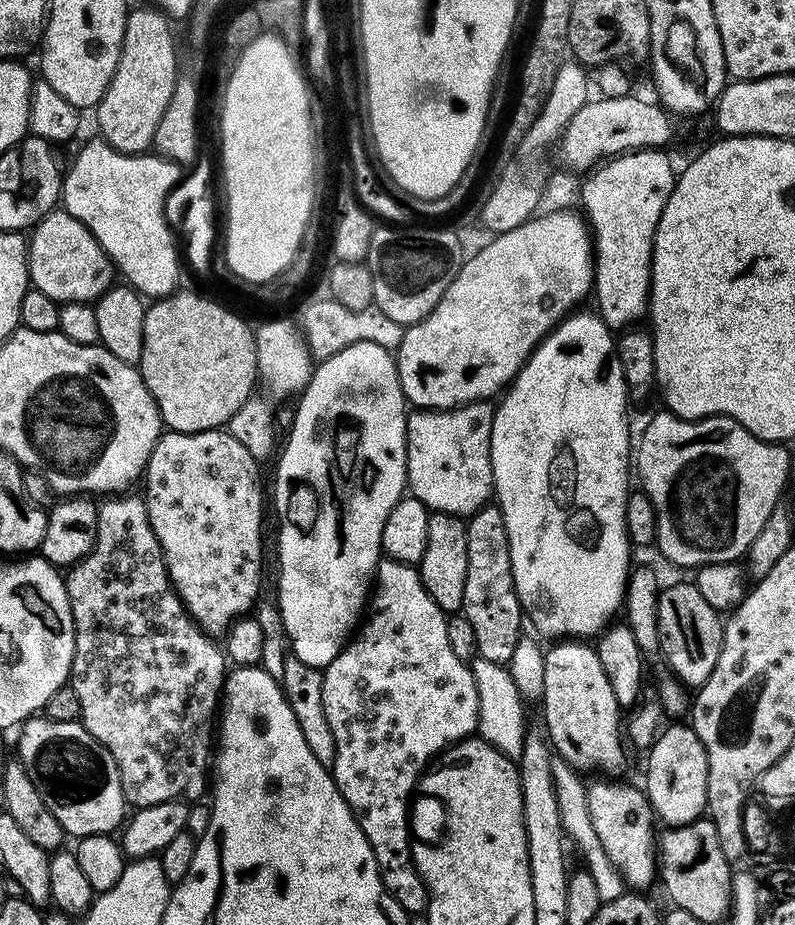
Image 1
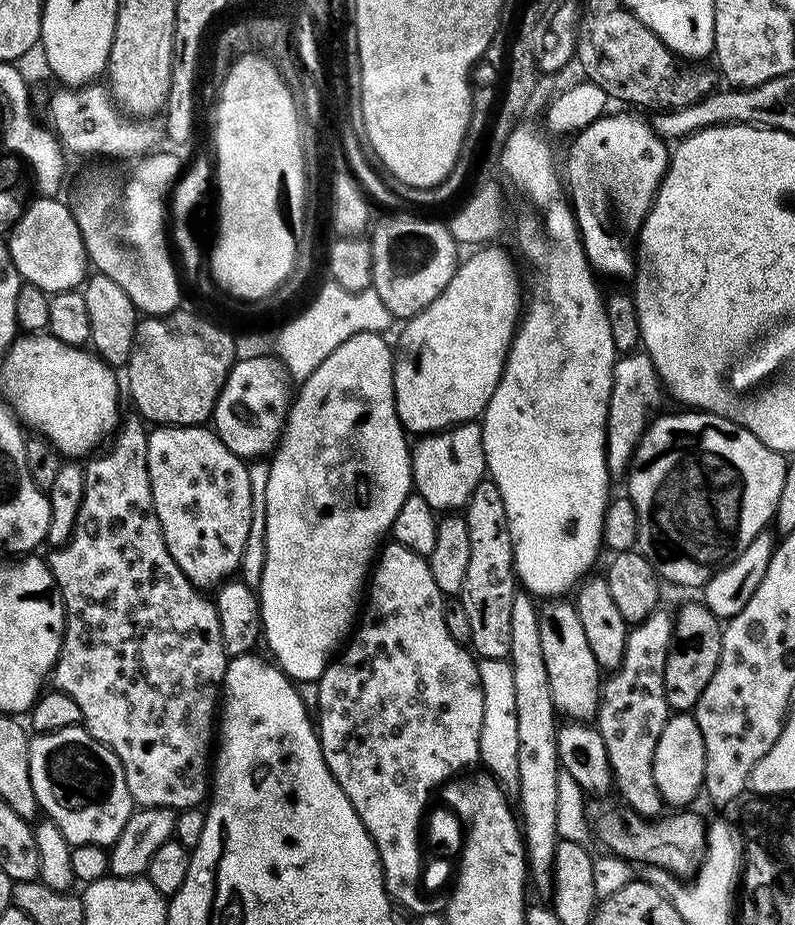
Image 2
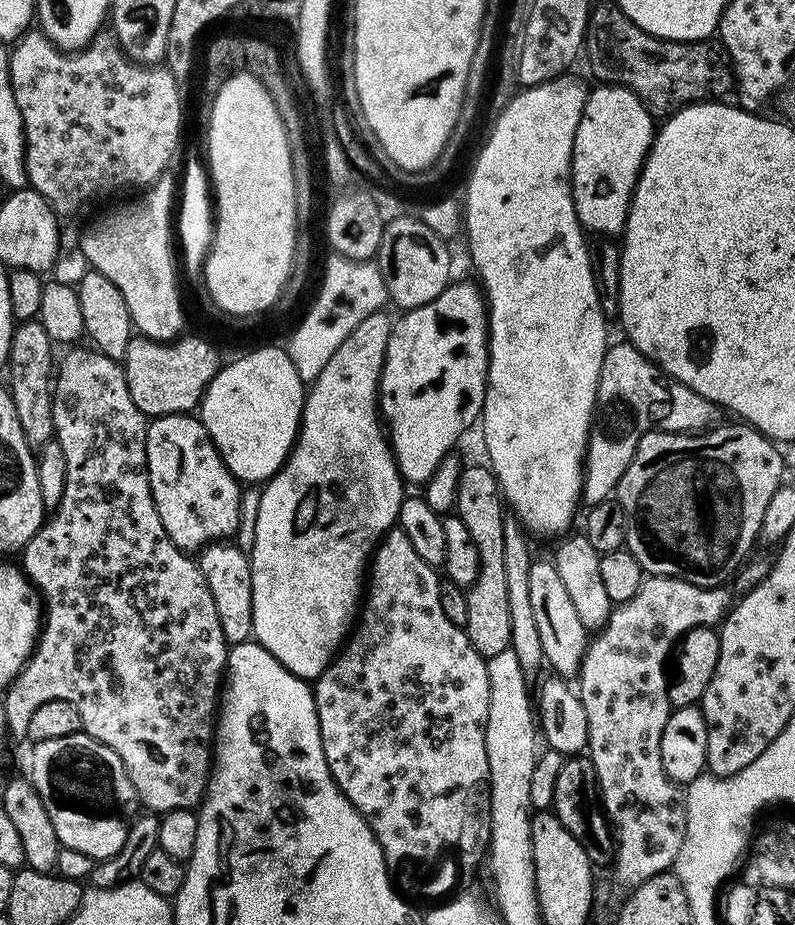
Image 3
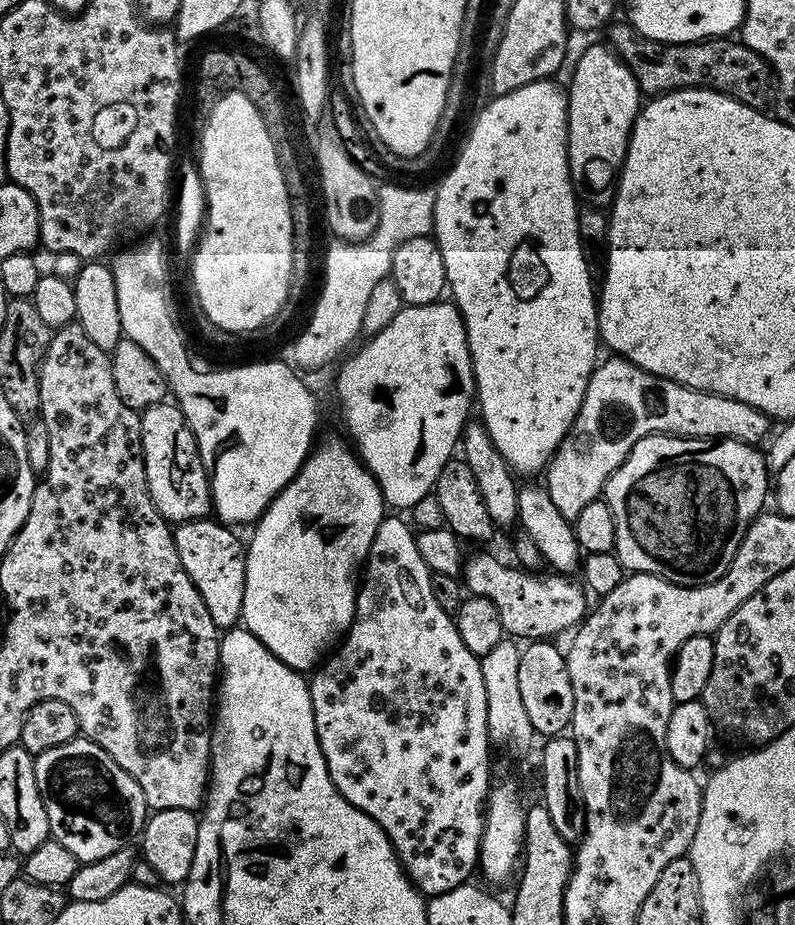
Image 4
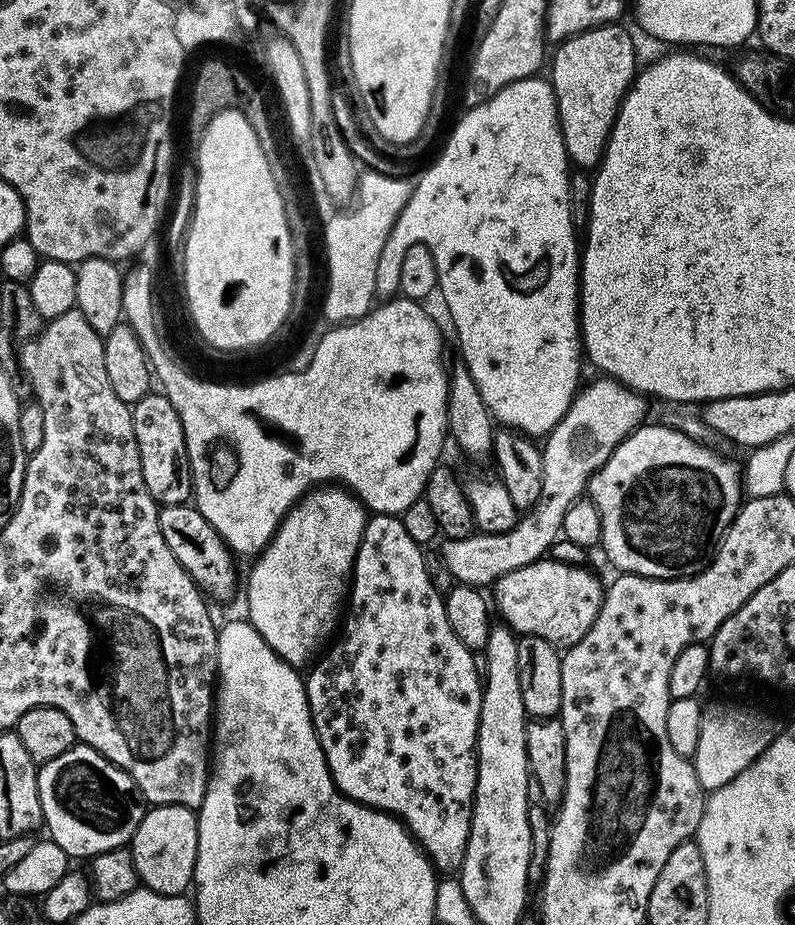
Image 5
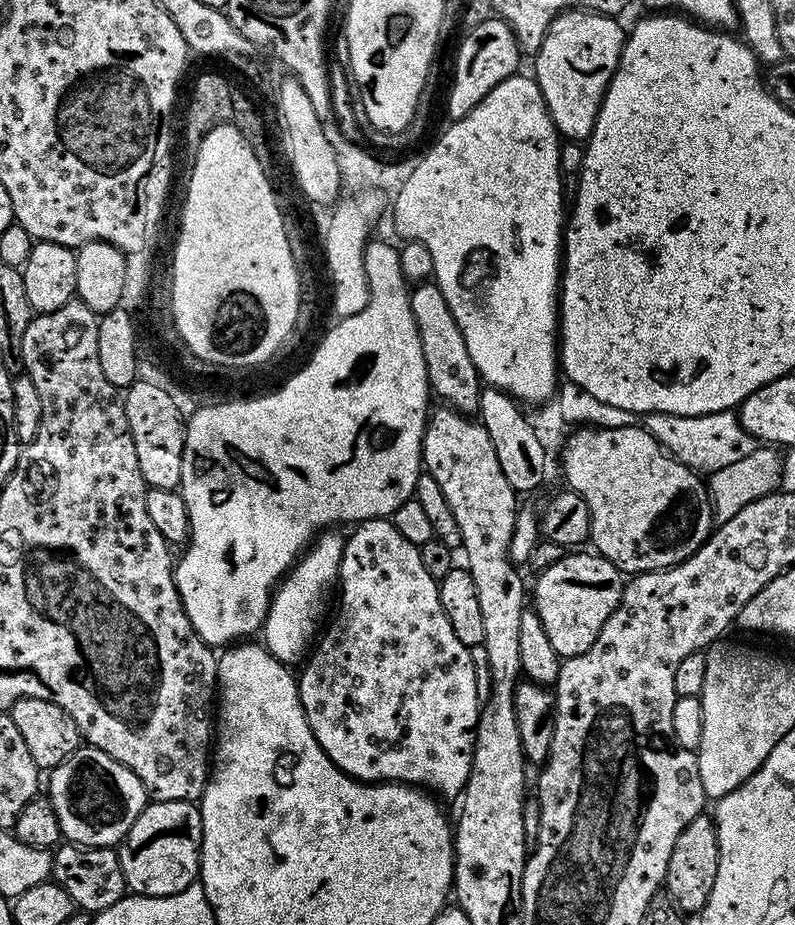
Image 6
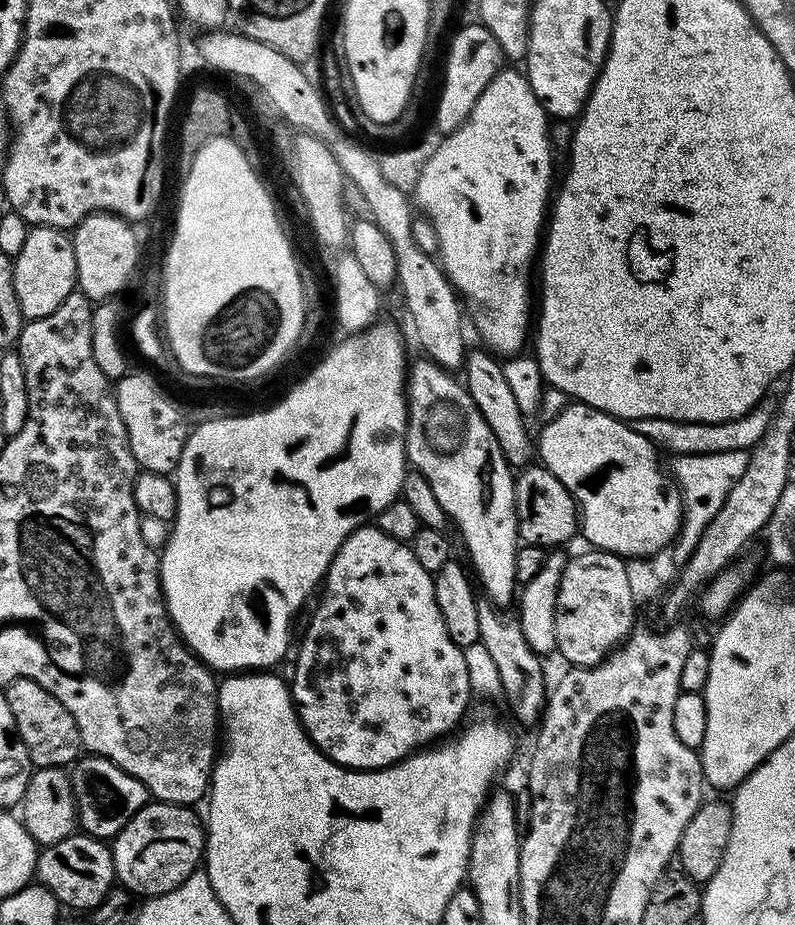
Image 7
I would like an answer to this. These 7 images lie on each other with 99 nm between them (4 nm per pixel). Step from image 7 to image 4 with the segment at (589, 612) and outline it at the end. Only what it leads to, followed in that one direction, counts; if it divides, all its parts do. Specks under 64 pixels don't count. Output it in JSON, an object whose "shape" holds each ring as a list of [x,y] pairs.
{"shape":[[[476,552],[467,557],[462,565],[462,584],[473,596],[481,596],[490,602],[494,602],[500,609],[500,616],[504,619],[504,630],[509,637],[521,638],[531,642],[545,638],[556,638],[559,632],[567,633],[575,629],[580,621],[585,619],[589,611],[590,603],[584,597],[585,589],[572,581],[573,577],[568,574],[548,574],[552,576],[540,577],[535,571],[527,571],[523,567],[513,566],[507,568],[500,560],[495,560],[488,552]]]}

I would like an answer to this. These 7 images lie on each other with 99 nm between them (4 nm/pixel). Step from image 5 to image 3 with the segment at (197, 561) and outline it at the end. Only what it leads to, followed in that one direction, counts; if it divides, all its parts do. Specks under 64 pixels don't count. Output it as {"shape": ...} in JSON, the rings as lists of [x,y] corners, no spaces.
{"shape":[[[213,542],[205,544],[198,552],[198,563],[206,578],[206,586],[210,586],[210,594],[214,598],[214,606],[218,609],[218,623],[222,626],[222,634],[226,642],[246,644],[253,639],[254,626],[254,594],[252,593],[252,561],[249,553],[232,542]]]}

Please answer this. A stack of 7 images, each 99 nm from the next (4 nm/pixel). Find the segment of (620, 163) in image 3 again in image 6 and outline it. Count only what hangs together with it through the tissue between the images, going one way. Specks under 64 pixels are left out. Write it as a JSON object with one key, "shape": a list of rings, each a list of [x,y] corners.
{"shape":[[[561,12],[536,52],[534,79],[542,90],[542,98],[556,131],[565,141],[587,141],[588,135],[594,130],[598,110],[624,49],[626,28],[620,22],[617,17],[604,16],[600,12]]]}

